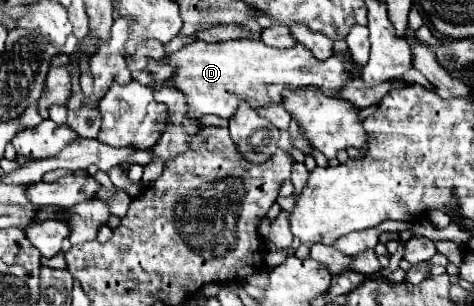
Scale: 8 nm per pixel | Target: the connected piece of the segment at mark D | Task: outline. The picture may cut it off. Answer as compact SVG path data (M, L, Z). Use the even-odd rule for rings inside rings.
M239 39L225 43L195 41L173 55L165 55L163 61L167 61L171 67L179 67L179 71L167 83L185 91L189 105L187 115L195 119L213 113L229 119L235 113L239 101L247 101L249 105L253 105L253 109L273 103L281 105L283 89L313 85L319 87L323 93L335 95L345 83L353 81L359 75L357 71L363 69L349 53L333 53L329 59L319 61L301 43L277 49L257 39ZM345 65L351 65L351 71L345 71Z

